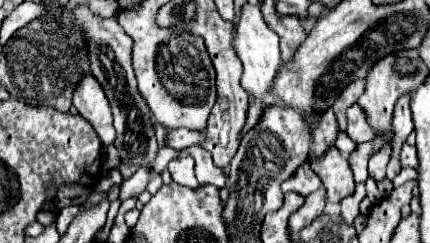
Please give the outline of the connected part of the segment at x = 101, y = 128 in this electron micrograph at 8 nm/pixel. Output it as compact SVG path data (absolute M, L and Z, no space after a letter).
M86 74L74 88L72 94L72 106L78 110L80 116L84 116L100 136L102 144L112 144L116 138L114 126L112 126L112 112L108 108L108 98L100 84L94 80L94 76Z

